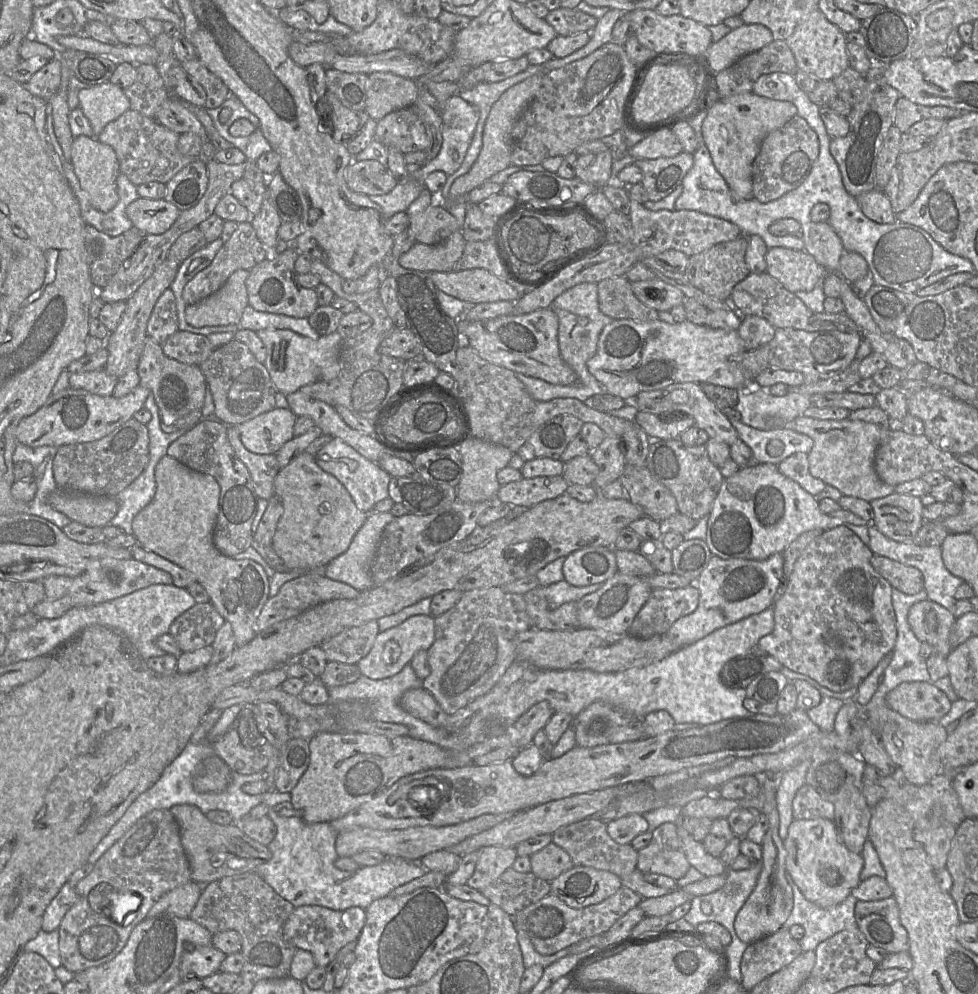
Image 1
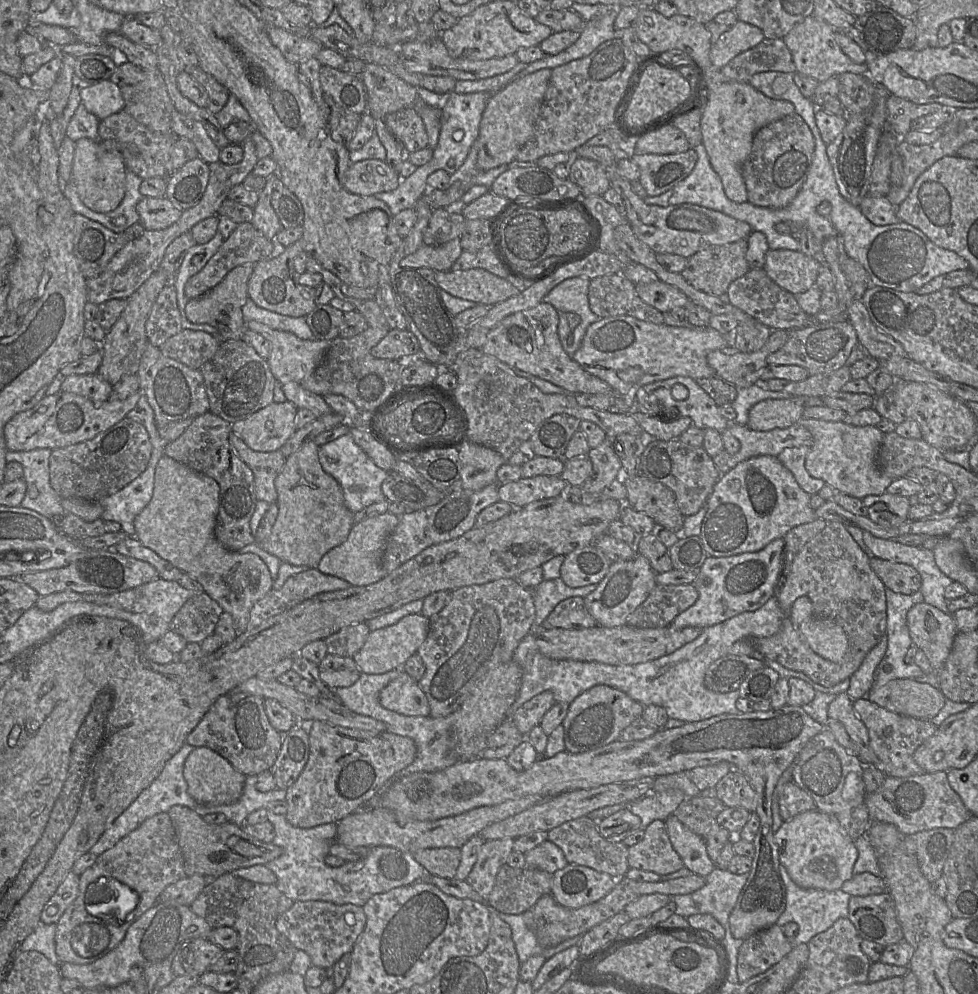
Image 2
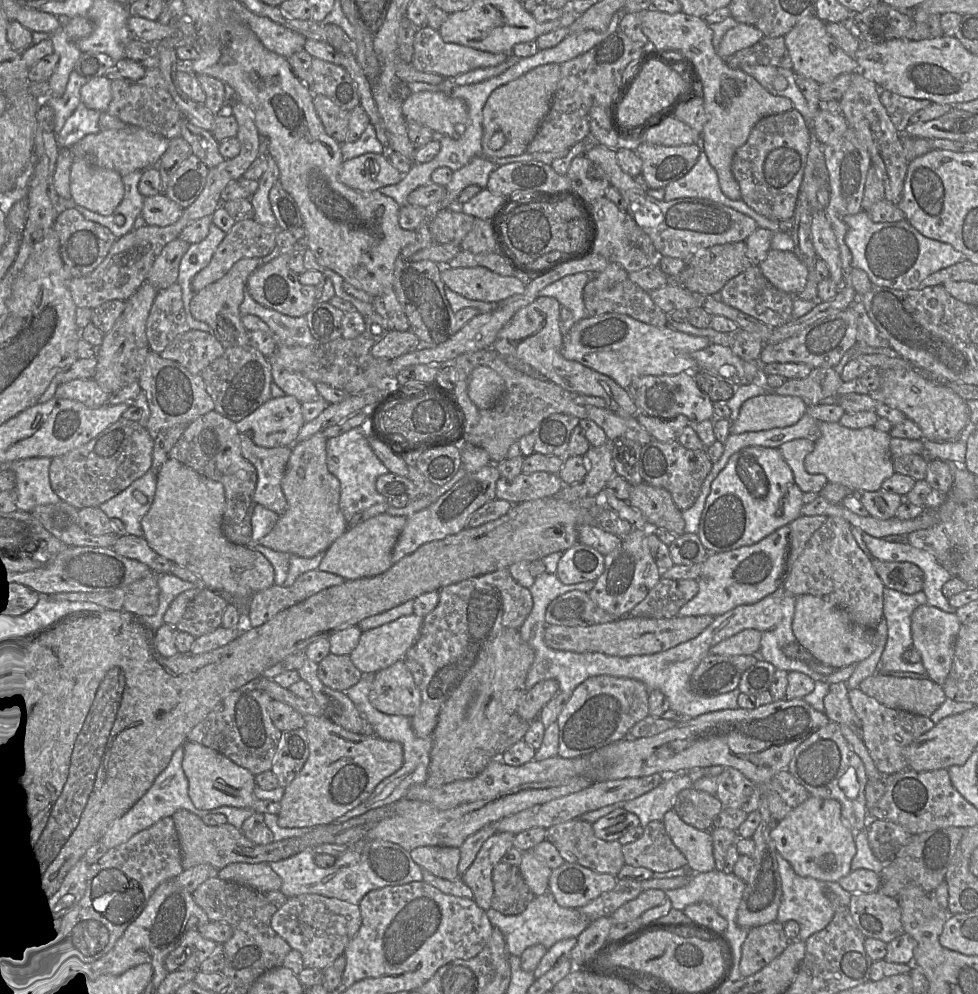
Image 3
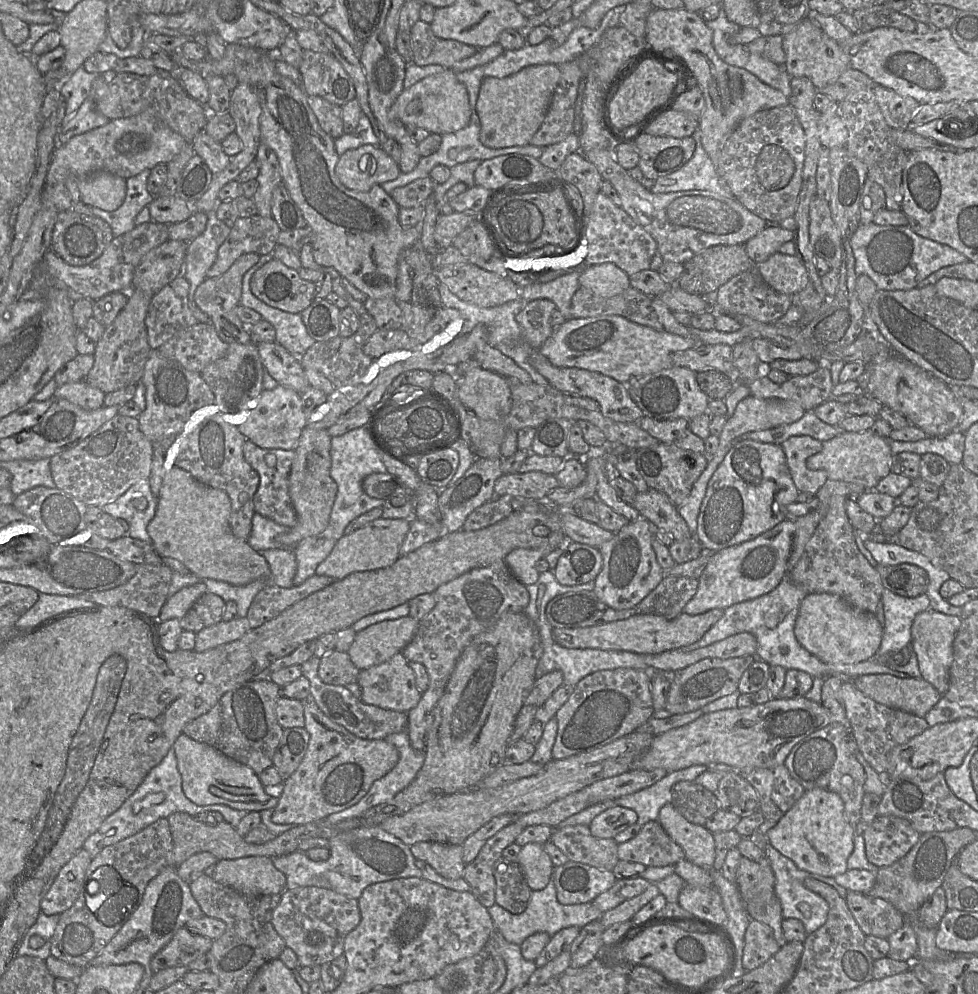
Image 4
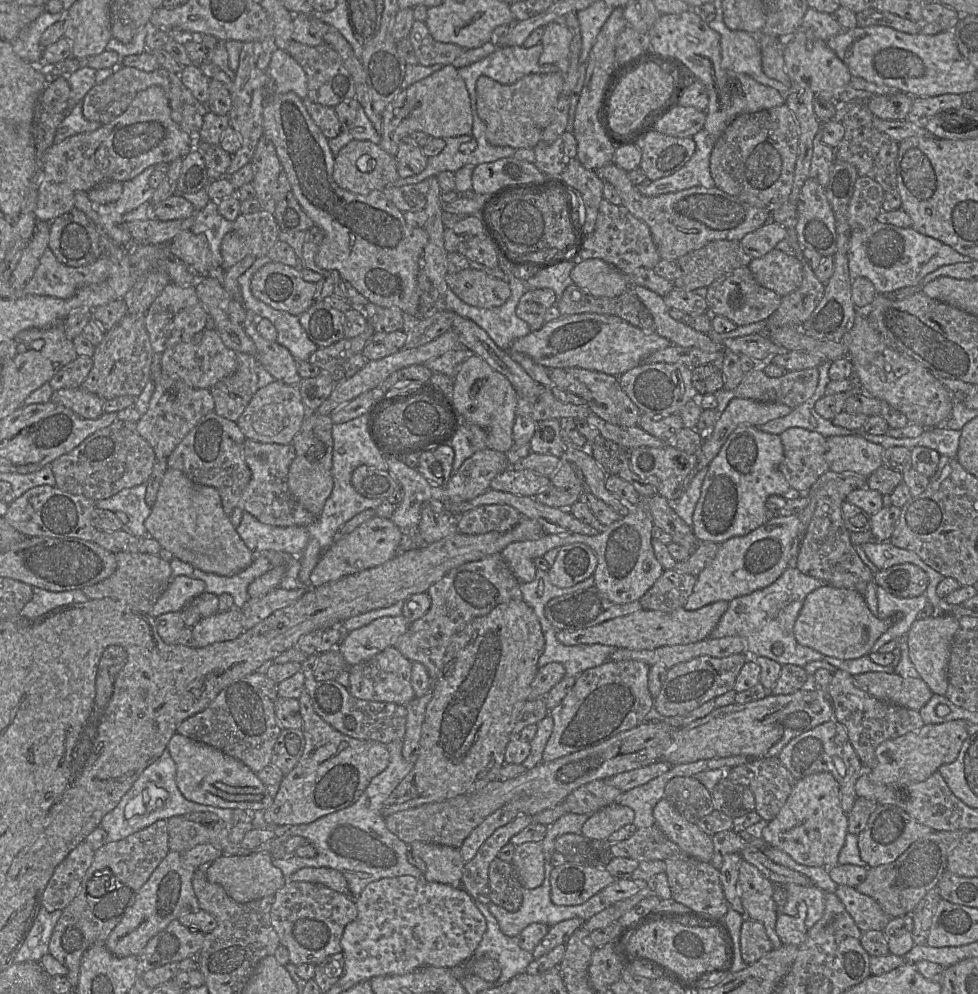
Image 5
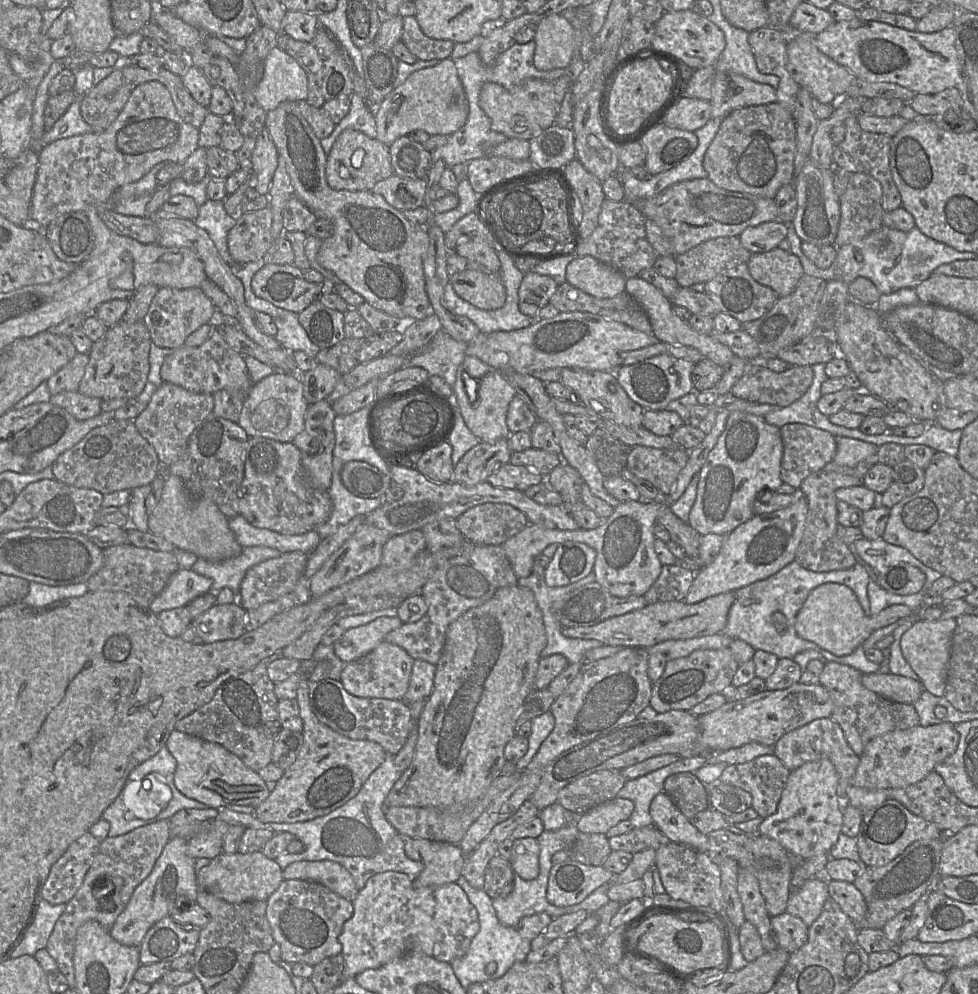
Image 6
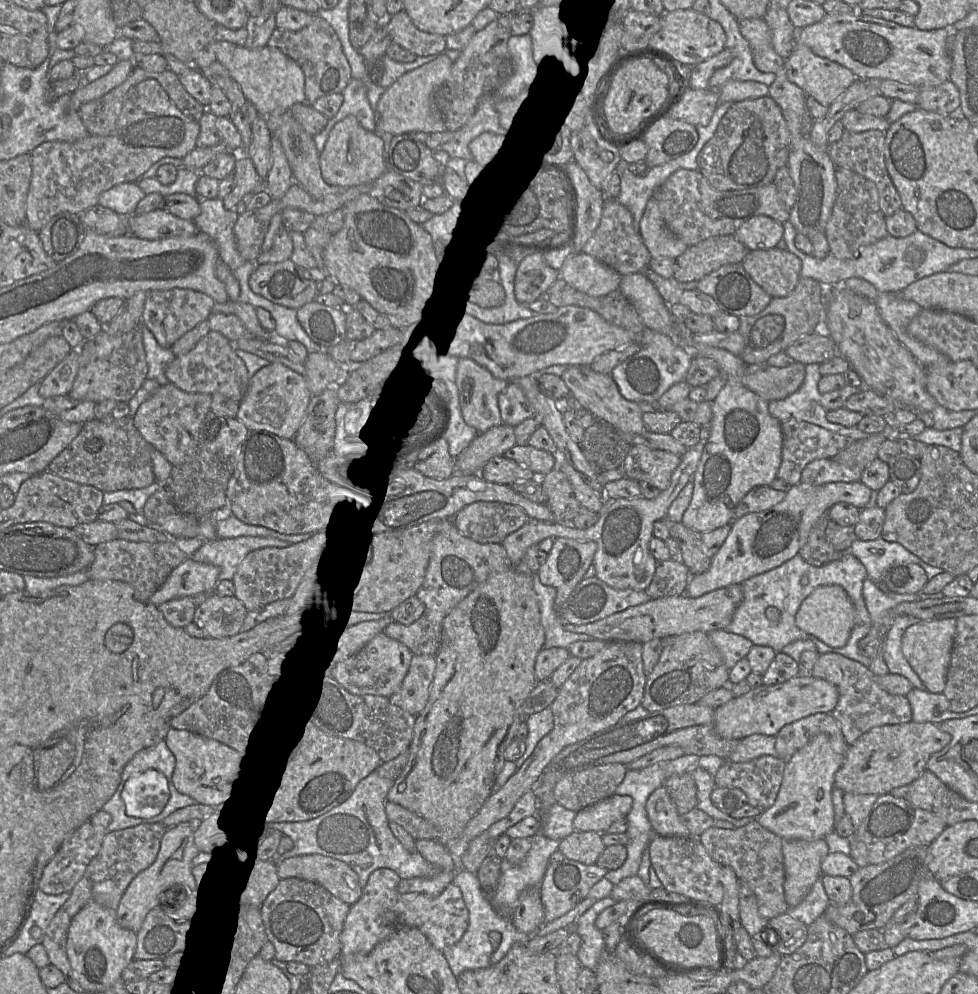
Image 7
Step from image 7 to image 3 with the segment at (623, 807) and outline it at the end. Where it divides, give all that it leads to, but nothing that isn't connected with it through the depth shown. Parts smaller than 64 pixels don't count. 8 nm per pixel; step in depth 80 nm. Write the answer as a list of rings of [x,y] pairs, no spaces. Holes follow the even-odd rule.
[[[617,808],[592,824],[596,837],[604,841],[617,841],[628,831],[638,827],[637,815],[624,808]]]

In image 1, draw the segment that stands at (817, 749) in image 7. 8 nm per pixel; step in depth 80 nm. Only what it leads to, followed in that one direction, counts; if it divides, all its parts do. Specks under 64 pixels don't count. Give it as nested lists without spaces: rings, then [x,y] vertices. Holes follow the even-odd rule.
[[[824,818],[794,819],[789,825],[783,845],[786,850],[786,872],[803,896],[821,908],[840,904],[861,882],[863,856],[846,848],[840,840],[834,821]]]

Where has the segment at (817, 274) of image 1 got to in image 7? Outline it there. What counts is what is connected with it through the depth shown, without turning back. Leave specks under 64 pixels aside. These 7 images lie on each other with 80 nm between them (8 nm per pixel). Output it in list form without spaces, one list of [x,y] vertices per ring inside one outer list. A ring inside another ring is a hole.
[[[777,247],[749,251],[741,264],[753,281],[772,298],[788,296],[801,277],[800,259]]]

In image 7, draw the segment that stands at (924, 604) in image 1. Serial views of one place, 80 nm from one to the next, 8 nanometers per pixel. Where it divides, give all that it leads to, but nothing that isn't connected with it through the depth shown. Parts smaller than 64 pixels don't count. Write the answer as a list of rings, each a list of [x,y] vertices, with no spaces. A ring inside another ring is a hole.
[[[955,618],[919,621],[910,626],[902,637],[902,652],[930,693],[940,694],[945,690],[956,630]]]

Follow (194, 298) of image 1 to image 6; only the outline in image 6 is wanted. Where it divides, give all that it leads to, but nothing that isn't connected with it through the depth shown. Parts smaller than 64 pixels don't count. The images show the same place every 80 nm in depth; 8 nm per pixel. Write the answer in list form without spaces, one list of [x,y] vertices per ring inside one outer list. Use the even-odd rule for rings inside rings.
[[[270,207],[245,212],[229,231],[227,243],[231,258],[236,264],[246,264],[263,258],[274,239],[272,237]]]

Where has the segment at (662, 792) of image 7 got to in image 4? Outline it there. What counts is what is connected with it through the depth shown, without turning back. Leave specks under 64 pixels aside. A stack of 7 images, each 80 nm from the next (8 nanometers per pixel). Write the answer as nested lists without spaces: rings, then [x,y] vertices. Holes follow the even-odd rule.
[[[671,803],[664,805],[658,822],[685,853],[685,858],[704,869],[713,868],[715,860],[715,841],[713,833],[704,826],[687,821]]]

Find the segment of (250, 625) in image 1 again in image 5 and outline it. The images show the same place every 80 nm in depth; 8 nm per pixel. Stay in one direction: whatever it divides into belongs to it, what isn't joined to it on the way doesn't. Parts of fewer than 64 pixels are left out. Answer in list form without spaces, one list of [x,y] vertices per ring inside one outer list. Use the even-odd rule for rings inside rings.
[[[169,468],[166,470],[151,513],[144,522],[148,535],[174,557],[189,563],[196,569],[221,576],[234,576],[251,565],[253,553],[241,539],[236,528],[225,514],[221,496],[217,489],[194,482],[182,471]]]

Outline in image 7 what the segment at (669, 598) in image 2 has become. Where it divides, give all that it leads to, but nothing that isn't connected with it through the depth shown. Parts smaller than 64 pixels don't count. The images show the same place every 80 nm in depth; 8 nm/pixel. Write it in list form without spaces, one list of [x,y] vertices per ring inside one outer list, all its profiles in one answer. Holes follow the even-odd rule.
[[[657,561],[654,577],[645,591],[651,599],[685,595],[690,578],[690,571],[682,561]]]

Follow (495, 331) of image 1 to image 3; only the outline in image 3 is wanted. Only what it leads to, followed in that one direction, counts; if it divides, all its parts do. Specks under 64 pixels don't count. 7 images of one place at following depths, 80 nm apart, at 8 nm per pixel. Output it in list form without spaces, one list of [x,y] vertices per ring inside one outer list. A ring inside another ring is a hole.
[[[538,296],[532,303],[518,310],[498,332],[491,348],[500,357],[511,356],[531,366],[549,381],[571,393],[601,397],[606,408],[621,417],[635,417],[639,413],[628,390],[607,375],[583,364],[567,360],[562,355],[563,335],[560,331],[560,303],[553,297]]]

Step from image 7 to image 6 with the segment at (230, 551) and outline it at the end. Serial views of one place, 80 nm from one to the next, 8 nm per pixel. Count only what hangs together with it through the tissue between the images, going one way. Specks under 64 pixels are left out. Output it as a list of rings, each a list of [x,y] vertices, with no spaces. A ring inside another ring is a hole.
[[[265,546],[243,547],[239,555],[223,561],[211,562],[198,557],[191,569],[212,579],[209,592],[218,593],[227,587],[237,594],[238,601],[240,585],[248,569],[280,554],[279,550]]]

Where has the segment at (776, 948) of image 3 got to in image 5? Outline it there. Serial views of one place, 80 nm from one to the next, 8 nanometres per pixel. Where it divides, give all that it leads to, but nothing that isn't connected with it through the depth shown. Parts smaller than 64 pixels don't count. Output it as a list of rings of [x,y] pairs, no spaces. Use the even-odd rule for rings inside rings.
[[[751,919],[744,920],[740,935],[740,948],[743,960],[751,965],[774,950],[764,925]]]

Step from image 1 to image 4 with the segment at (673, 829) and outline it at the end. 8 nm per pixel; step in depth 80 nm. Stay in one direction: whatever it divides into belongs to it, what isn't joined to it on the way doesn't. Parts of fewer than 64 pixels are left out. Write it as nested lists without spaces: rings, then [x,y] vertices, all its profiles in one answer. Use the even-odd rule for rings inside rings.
[[[658,821],[646,823],[637,836],[618,844],[617,853],[619,860],[641,863],[646,867],[675,865],[685,858],[683,849],[669,837]]]

